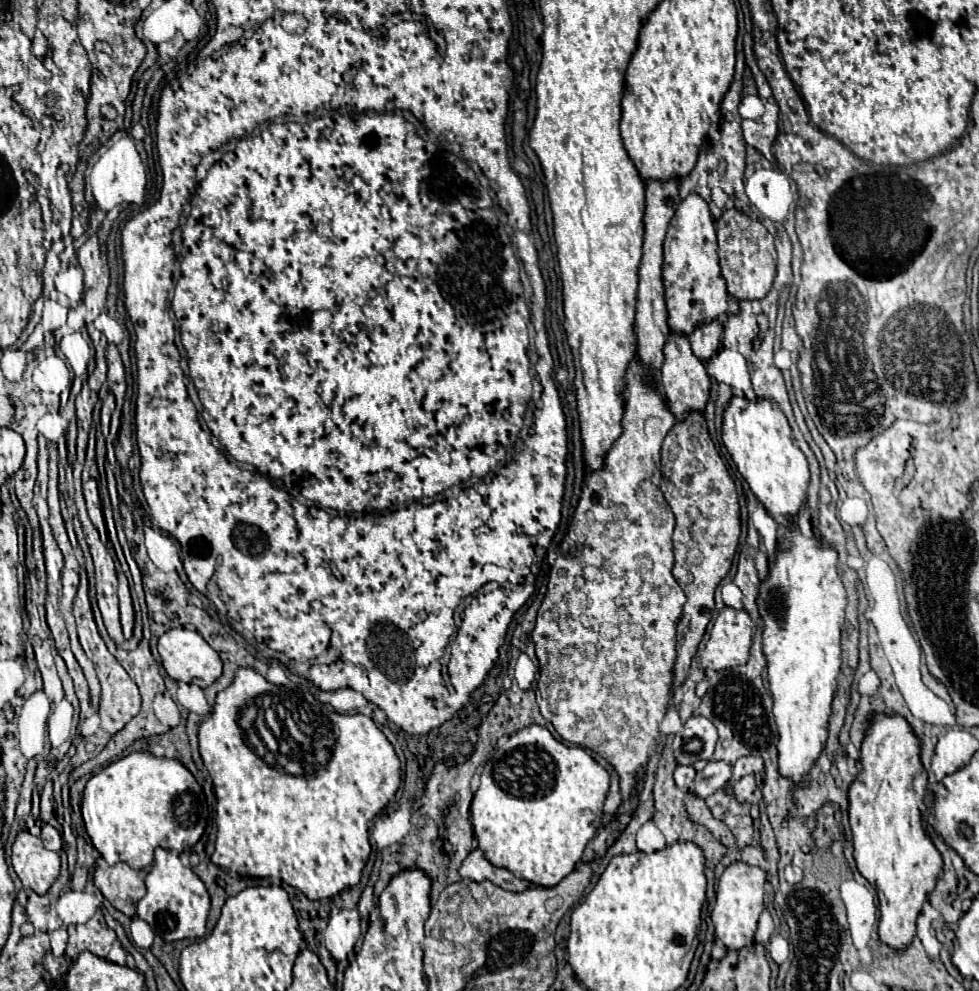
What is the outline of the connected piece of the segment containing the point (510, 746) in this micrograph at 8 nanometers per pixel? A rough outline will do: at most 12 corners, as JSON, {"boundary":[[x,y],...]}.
{"boundary":[[546,727],[500,739],[478,847],[554,887],[600,827],[608,771]]}

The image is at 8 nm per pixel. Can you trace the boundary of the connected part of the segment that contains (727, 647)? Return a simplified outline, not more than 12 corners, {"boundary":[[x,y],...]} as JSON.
{"boundary":[[724,607],[700,665],[744,665],[756,625],[744,609]]}

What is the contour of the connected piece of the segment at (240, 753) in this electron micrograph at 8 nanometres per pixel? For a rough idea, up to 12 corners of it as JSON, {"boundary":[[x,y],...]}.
{"boundary":[[238,669],[198,729],[212,863],[362,879],[400,761],[366,715]]}

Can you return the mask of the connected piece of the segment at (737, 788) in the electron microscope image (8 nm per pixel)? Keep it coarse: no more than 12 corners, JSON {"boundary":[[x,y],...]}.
{"boundary":[[754,775],[730,781],[738,801],[750,801],[756,789]]}

